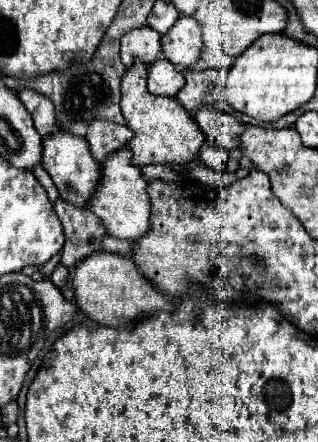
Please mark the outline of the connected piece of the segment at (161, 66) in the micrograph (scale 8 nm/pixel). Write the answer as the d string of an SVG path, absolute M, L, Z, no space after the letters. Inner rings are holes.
M158 58L148 68L148 90L160 96L176 96L184 86L184 76L166 58Z

